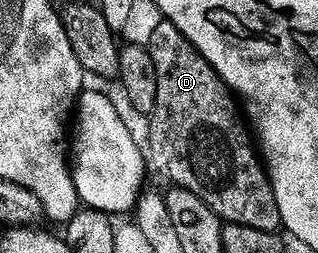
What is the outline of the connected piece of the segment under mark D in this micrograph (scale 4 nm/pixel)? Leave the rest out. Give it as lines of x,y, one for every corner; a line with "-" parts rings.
163,18
159,26
155,26
155,34
151,34
147,47
154,60
155,78
158,80
158,92
155,94
155,104
151,113
152,167
154,164
159,171
166,172
173,179
174,185
191,190
202,199
216,204
215,211
222,221
243,223
265,233
276,233
282,227
279,206
275,206
273,188
259,159
258,149
251,139
250,129
243,123
234,93
229,91
228,85
221,80
217,71
170,20

